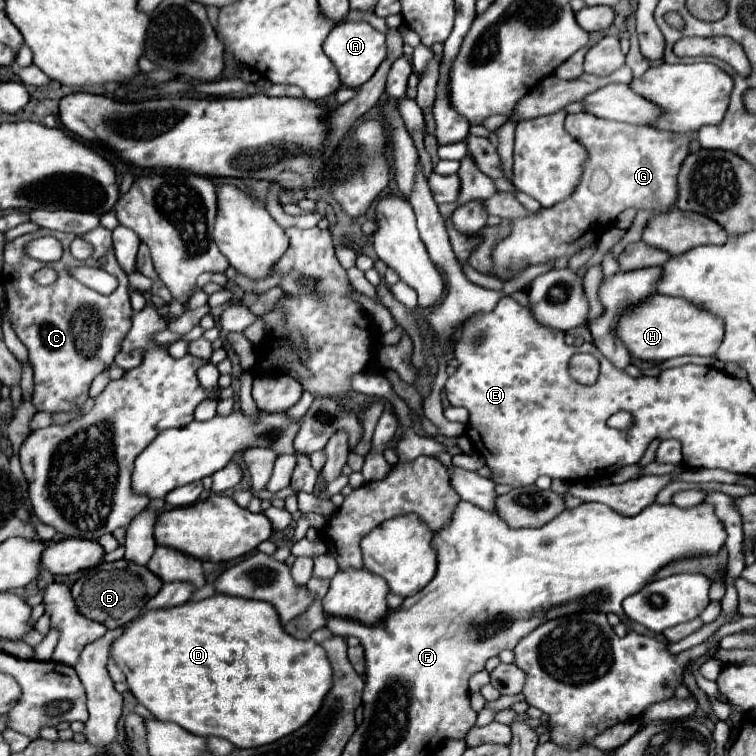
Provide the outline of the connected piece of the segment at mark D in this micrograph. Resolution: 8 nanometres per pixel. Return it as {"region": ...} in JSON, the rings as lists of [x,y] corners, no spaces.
{"region":[[[214,594],[214,596],[210,596],[206,600],[200,600],[200,602],[186,602],[182,606],[170,608],[170,610],[156,610],[156,612],[144,614],[142,618],[136,618],[134,622],[130,622],[126,626],[124,634],[112,644],[112,658],[116,660],[116,664],[126,674],[130,692],[158,720],[174,722],[174,724],[182,726],[184,730],[188,730],[190,734],[198,734],[198,736],[204,736],[204,738],[208,738],[208,736],[224,738],[224,740],[232,742],[236,748],[258,748],[258,746],[276,742],[276,740],[300,730],[302,726],[306,726],[306,722],[310,722],[314,718],[314,714],[322,708],[322,702],[324,702],[326,694],[332,690],[332,666],[330,666],[330,662],[326,658],[326,652],[322,650],[320,644],[316,644],[312,638],[298,640],[298,638],[290,636],[282,628],[278,612],[274,610],[274,606],[270,606],[266,602],[258,602],[258,600],[230,598],[230,596],[224,596],[224,594]]]}

